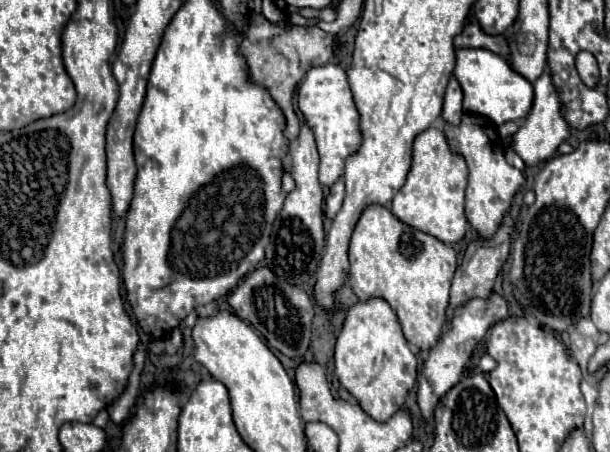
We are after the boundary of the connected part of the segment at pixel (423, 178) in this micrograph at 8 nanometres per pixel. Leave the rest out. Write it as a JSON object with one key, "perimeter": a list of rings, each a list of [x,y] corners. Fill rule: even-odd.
{"perimeter":[[[427,128],[417,134],[413,142],[413,164],[407,174],[405,186],[395,194],[391,212],[407,226],[435,236],[445,244],[459,242],[465,236],[465,188],[467,166],[465,160],[449,150],[447,138],[437,128]]]}

